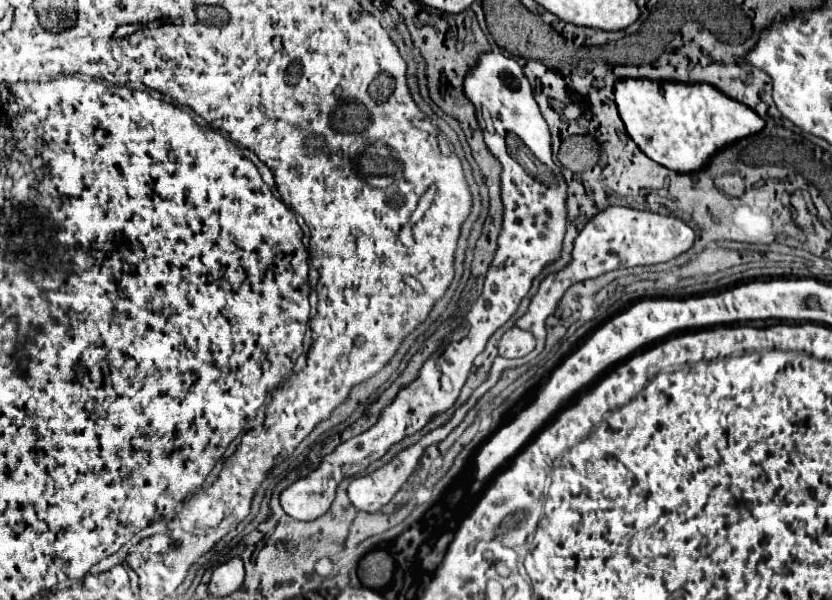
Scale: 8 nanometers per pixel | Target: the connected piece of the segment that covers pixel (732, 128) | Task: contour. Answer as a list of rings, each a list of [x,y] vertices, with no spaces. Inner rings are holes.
[[[624,79],[616,83],[616,105],[620,111],[620,117],[626,125],[628,135],[636,141],[636,145],[656,163],[676,171],[676,173],[694,173],[696,169],[704,169],[708,165],[708,157],[716,153],[716,149],[724,149],[724,145],[732,145],[748,135],[758,133],[764,129],[764,119],[758,117],[750,107],[726,97],[712,85],[696,83],[670,83],[664,81],[662,87],[658,81],[648,79]]]

